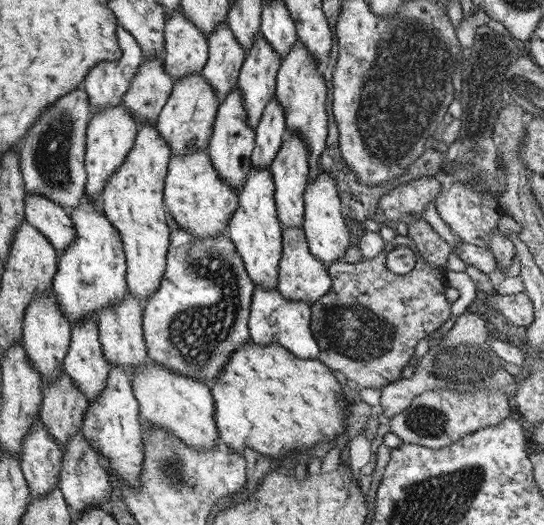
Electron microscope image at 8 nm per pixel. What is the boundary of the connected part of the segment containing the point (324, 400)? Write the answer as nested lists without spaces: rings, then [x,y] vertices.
[[[248,340],[248,344],[232,352],[232,358],[214,380],[214,384],[210,384],[210,390],[216,404],[214,420],[220,440],[240,454],[244,452],[244,448],[252,448],[256,454],[282,460],[284,456],[306,452],[314,444],[336,440],[336,436],[344,432],[342,426],[346,416],[346,404],[342,402],[340,384],[336,382],[336,378],[328,372],[324,362],[298,358],[280,344],[260,346]]]

